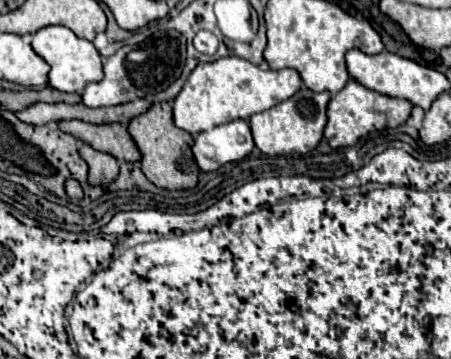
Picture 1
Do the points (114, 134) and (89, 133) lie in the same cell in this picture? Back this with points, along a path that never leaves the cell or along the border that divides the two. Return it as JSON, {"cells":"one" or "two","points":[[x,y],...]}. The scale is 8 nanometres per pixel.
{"cells":"one","points":[[101,132]]}

